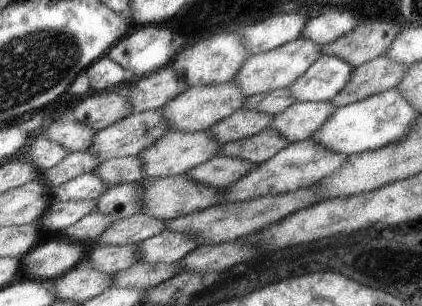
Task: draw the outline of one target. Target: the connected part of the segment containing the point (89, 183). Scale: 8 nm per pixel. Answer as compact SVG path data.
M90 172L52 187L51 192L56 201L95 201L108 187L108 183Z

